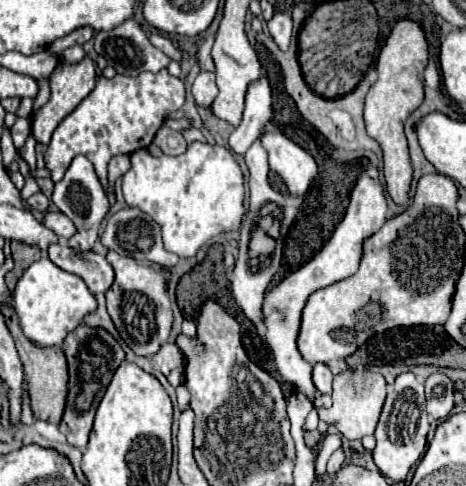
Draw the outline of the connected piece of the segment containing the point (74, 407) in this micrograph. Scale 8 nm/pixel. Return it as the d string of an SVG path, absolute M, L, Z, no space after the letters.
M81 323L81 327L73 329L65 337L65 343L61 347L63 347L63 353L69 363L69 397L67 397L67 407L65 407L63 419L59 423L59 429L65 433L67 443L71 443L83 451L89 441L95 411L107 391L107 385L113 379L113 373L125 361L125 351L111 333L107 333L101 327L89 327L85 323Z

